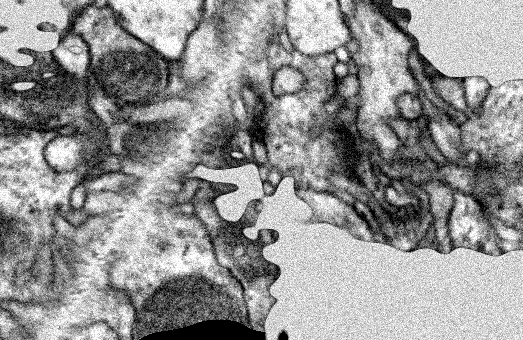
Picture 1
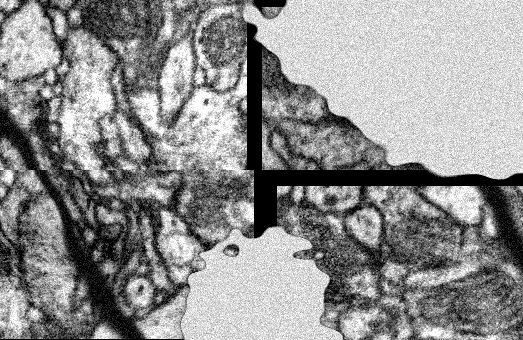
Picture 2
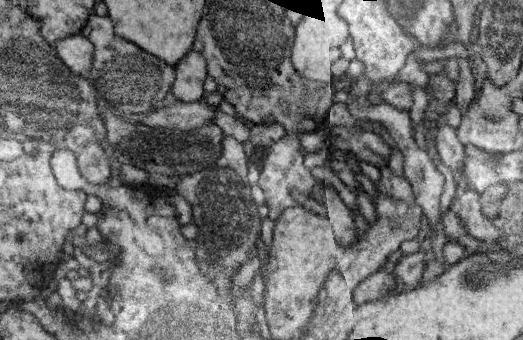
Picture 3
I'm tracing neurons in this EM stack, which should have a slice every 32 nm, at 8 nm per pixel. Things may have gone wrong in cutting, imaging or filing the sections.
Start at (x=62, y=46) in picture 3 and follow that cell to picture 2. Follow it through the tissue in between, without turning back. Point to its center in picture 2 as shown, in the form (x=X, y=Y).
(x=364, y=224)

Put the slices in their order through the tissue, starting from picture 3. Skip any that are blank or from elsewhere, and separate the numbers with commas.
3, 1, 2

